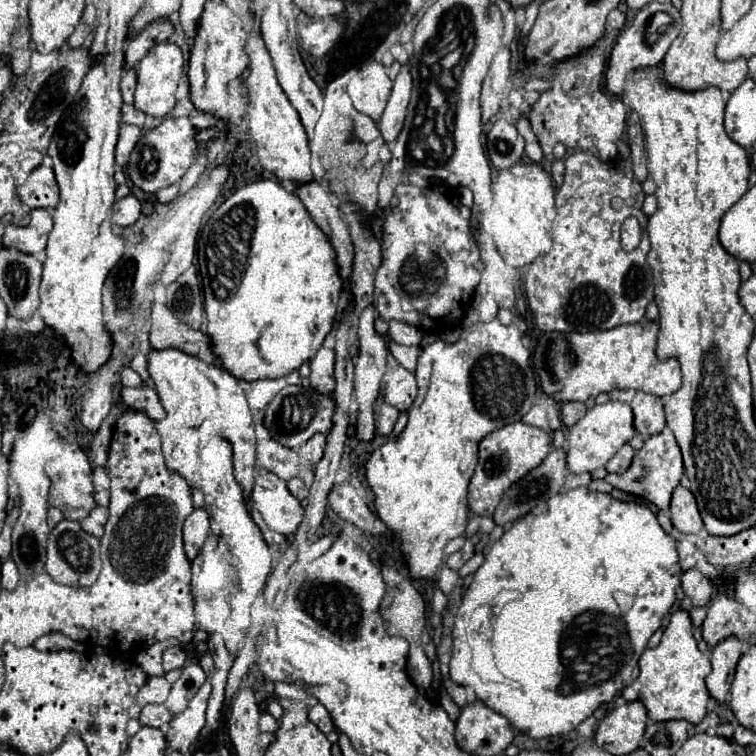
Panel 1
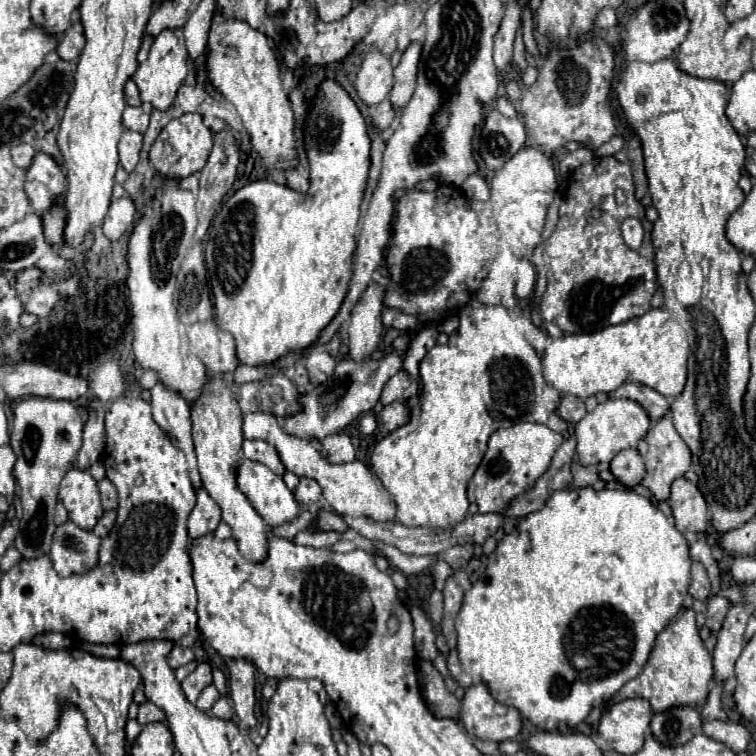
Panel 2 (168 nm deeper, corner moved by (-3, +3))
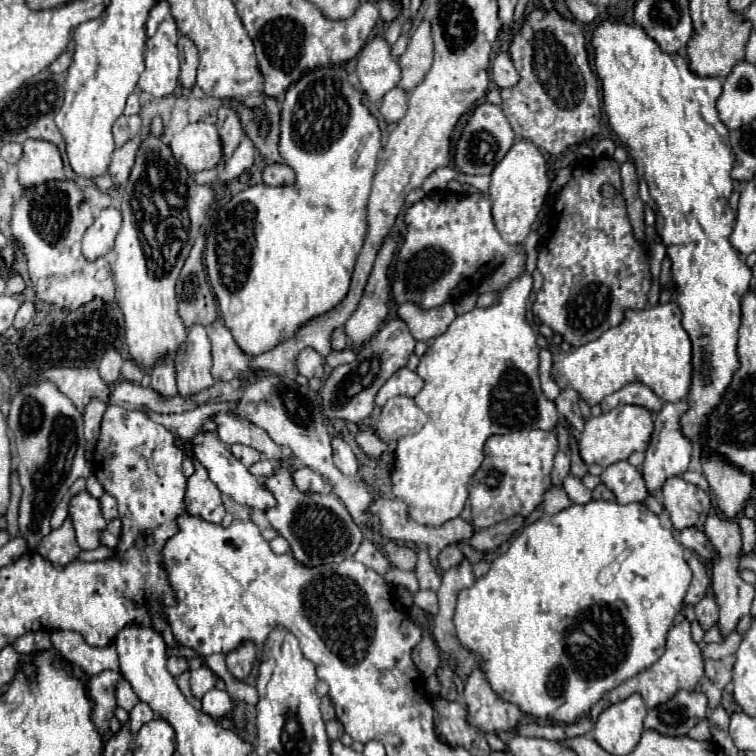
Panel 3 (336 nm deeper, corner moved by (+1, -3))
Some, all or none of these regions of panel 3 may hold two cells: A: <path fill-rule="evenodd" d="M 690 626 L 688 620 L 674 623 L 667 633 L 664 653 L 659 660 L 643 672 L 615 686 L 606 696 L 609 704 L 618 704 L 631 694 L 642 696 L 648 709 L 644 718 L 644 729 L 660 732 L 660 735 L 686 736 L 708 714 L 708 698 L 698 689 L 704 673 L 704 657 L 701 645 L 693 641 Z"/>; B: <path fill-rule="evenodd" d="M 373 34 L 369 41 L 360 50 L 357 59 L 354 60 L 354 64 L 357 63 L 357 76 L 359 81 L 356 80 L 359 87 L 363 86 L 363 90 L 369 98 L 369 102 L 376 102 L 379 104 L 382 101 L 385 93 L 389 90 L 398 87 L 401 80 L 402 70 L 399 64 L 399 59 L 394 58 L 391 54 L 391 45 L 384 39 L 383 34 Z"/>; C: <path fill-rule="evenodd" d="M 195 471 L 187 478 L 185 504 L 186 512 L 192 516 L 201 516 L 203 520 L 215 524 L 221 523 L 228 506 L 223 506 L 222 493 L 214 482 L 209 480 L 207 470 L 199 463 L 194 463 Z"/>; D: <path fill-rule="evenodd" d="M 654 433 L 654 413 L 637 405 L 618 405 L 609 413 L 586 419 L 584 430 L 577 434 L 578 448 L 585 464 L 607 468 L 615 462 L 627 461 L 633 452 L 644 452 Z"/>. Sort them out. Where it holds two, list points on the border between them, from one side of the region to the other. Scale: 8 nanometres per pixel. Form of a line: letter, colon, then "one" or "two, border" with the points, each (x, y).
A: two, border (697, 689), (688, 690), (681, 688), (670, 698), (648, 709)
B: one
C: one
D: one

